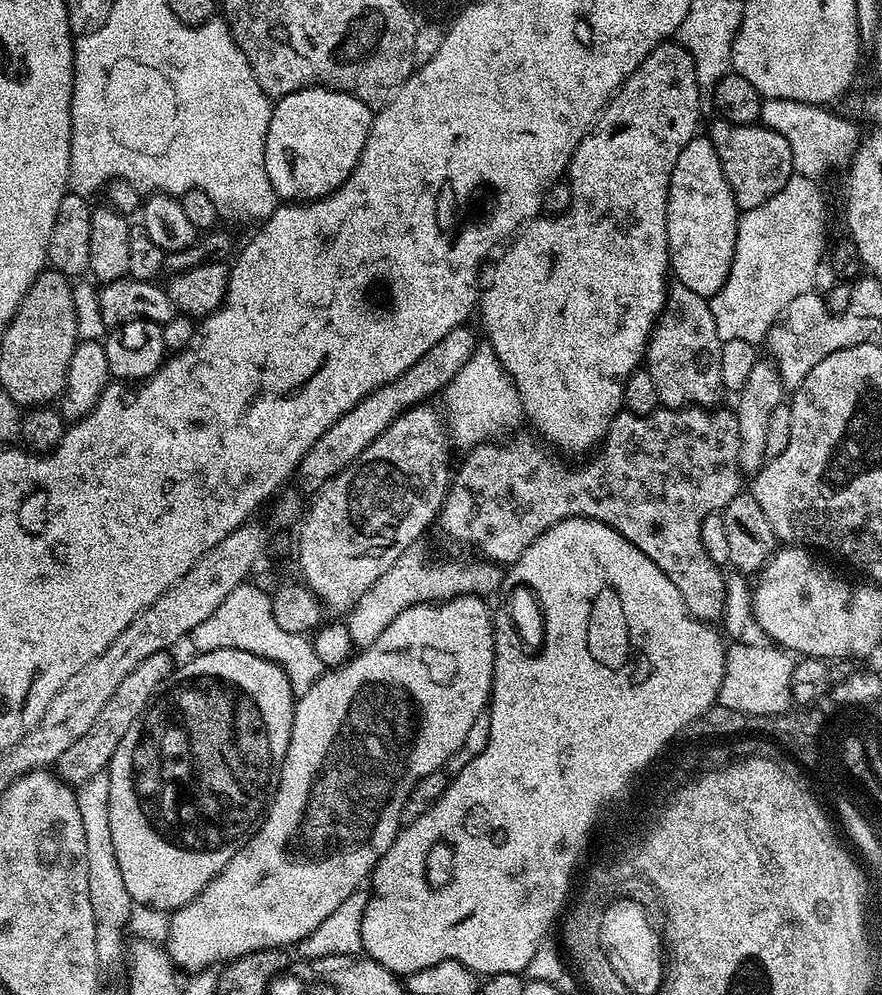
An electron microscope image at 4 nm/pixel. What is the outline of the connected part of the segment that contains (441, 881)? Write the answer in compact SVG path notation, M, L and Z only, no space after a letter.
M567 516L550 530L540 535L527 550L515 560L506 572L507 582L529 581L542 594L544 608L548 608L548 649L540 660L527 660L520 656L520 641L515 635L496 637L496 661L492 675L492 694L486 715L490 722L490 738L486 746L456 776L451 777L448 789L414 822L403 825L396 834L395 842L382 854L370 872L372 888L362 914L362 948L367 959L377 960L382 966L397 974L411 974L426 970L447 959L457 959L477 974L498 972L523 973L528 967L534 950L549 935L552 923L565 911L564 899L572 888L572 875L576 863L588 844L588 835L607 804L620 800L628 792L632 779L639 772L647 773L653 756L667 749L671 740L684 727L695 725L717 703L724 667L726 666L725 637L715 632L711 623L694 618L678 594L678 586L658 570L658 566L638 546L631 544L618 530L600 520L588 516Z

